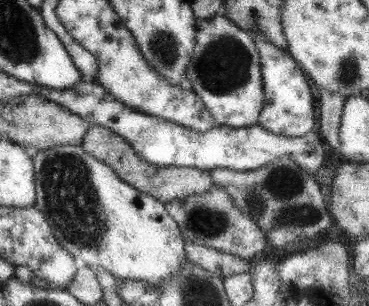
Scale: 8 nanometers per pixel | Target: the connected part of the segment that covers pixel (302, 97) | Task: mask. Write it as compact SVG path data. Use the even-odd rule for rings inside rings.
M254 32L254 44L260 55L261 75L265 92L259 125L280 136L299 137L313 132L316 126L316 102L306 75L286 51L274 47L263 32Z

